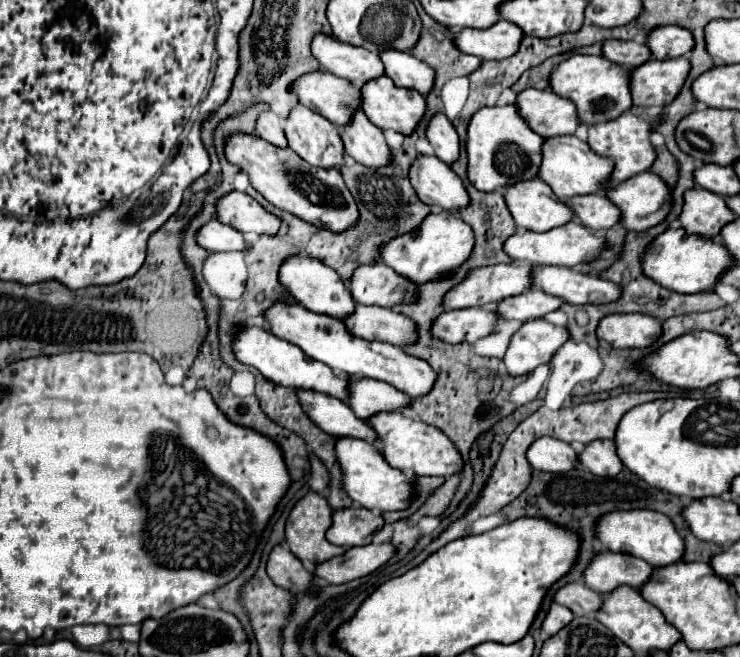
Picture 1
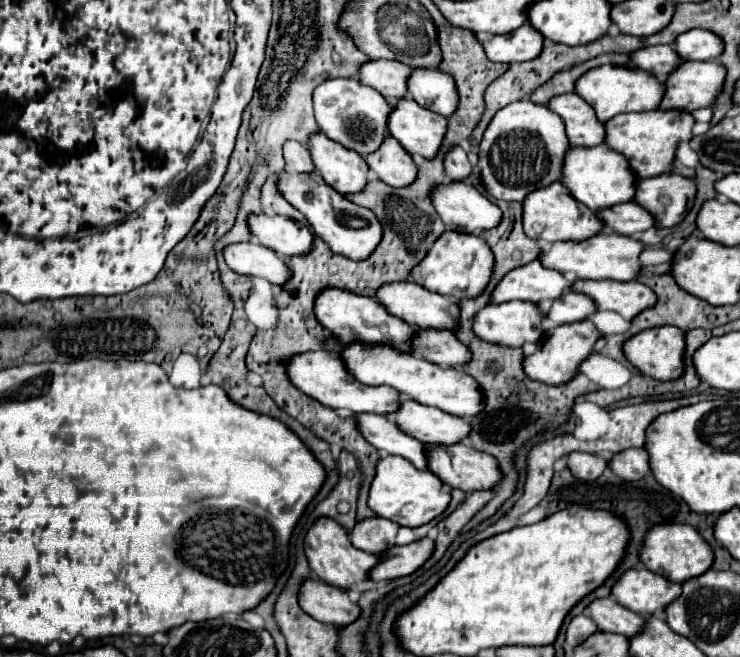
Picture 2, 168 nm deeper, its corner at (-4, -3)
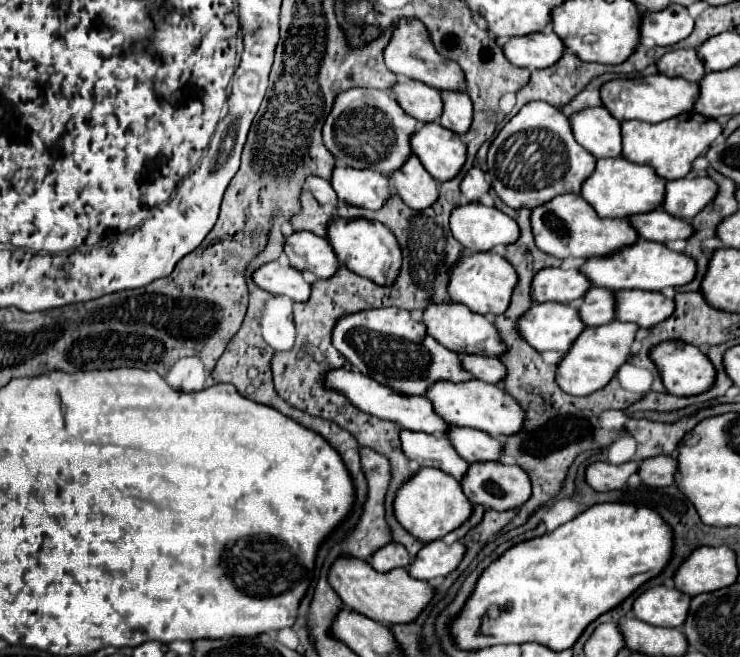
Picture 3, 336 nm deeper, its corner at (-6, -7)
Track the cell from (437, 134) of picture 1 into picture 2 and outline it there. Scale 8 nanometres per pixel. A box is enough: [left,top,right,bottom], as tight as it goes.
[445,147,473,181]

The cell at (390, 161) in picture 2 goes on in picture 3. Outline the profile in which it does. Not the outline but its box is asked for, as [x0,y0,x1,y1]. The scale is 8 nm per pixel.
[389,155,437,209]

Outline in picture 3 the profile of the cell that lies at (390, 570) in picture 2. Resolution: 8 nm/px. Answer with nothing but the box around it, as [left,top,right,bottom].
[409,539,465,581]

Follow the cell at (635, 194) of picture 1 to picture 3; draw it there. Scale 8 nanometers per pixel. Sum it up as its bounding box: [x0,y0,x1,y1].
[659,177,717,219]

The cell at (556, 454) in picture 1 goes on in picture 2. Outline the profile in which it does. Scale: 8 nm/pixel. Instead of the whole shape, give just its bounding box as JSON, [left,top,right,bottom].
[567,451,609,481]

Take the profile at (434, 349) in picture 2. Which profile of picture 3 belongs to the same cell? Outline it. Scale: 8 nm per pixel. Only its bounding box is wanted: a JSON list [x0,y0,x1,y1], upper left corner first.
[459,355,505,385]

